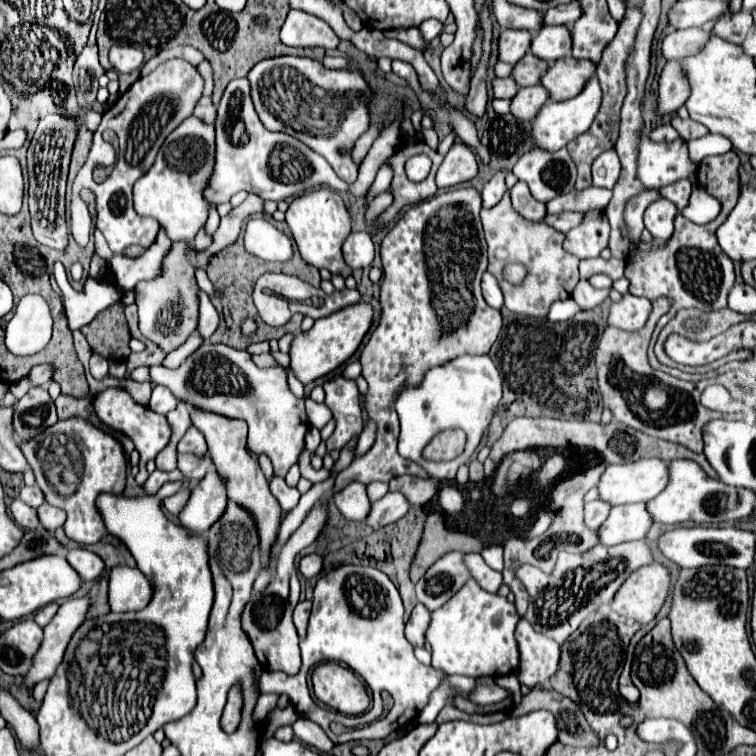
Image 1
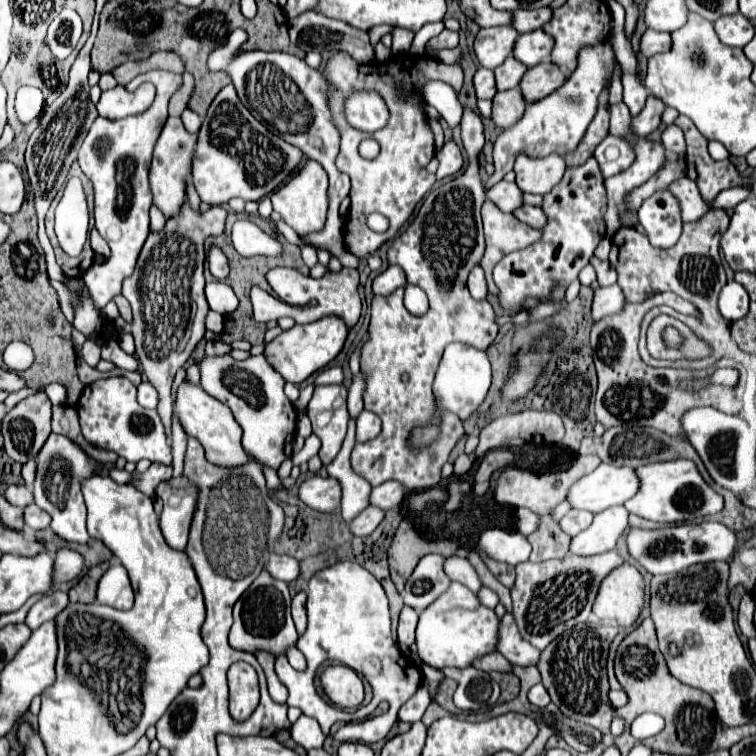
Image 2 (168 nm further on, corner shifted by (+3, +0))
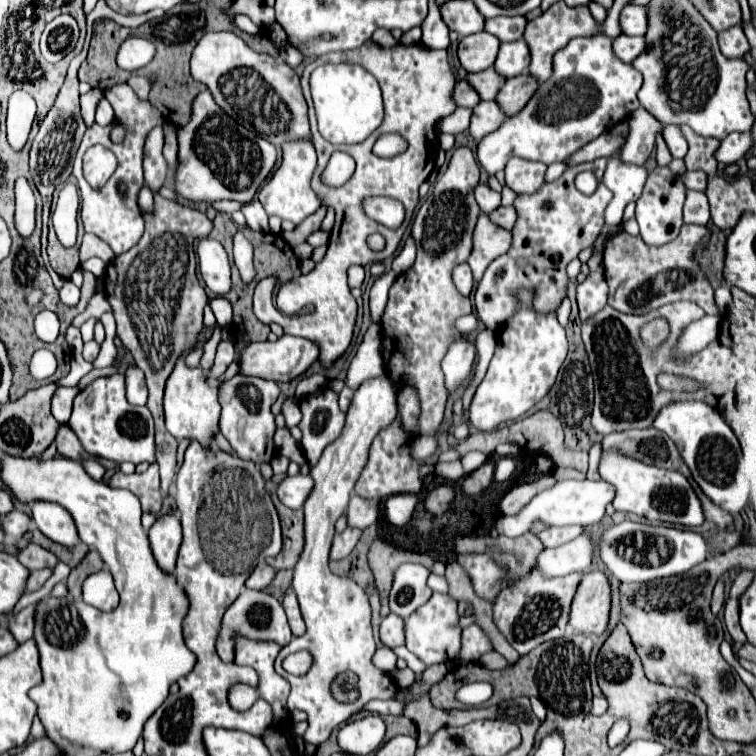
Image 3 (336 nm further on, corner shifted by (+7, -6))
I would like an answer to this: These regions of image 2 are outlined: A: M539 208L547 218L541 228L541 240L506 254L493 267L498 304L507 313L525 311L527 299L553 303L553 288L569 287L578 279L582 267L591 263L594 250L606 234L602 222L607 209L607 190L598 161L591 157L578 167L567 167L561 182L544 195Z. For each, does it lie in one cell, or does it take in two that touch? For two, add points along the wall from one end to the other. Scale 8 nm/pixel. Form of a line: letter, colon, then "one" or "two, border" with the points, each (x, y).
A: one

